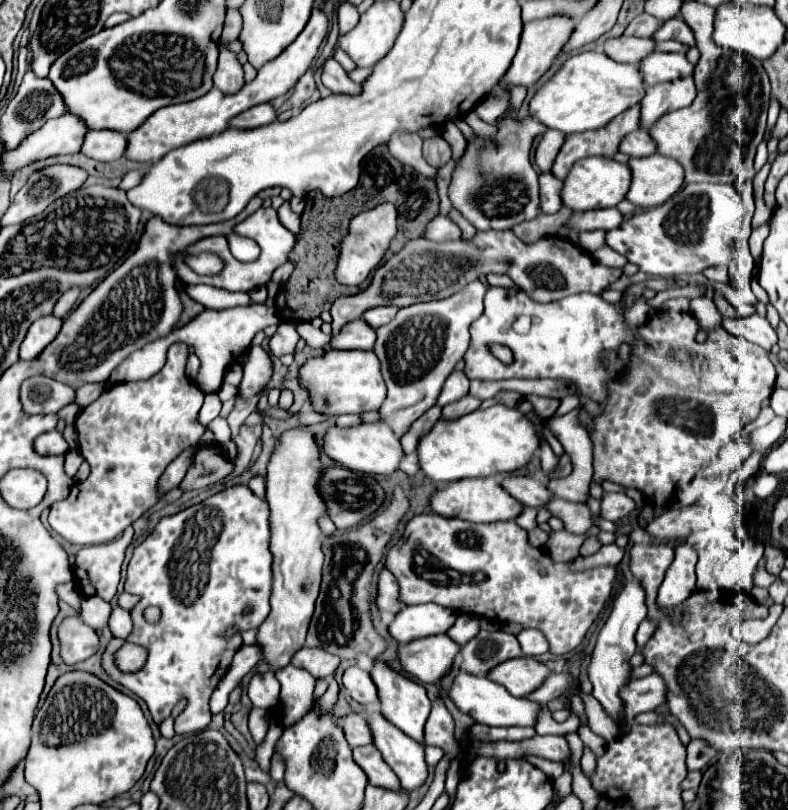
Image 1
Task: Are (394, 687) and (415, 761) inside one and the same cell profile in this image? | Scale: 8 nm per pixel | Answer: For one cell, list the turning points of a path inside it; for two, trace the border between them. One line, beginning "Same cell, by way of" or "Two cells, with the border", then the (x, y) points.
Two cells, with the border (378, 708), (385, 716), (385, 719), (393, 723), (396, 728), (406, 733), (411, 739), (424, 744)

